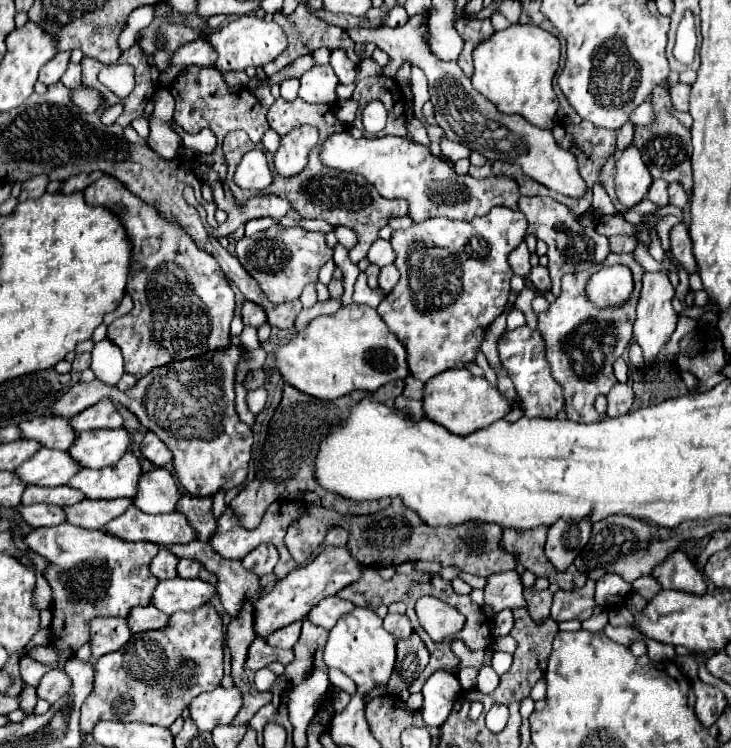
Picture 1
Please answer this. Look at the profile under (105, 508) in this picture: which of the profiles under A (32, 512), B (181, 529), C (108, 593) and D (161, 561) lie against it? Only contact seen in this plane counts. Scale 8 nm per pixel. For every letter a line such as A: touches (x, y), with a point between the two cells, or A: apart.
A: touches (64, 513)
B: touches (117, 516)
C: touches (83, 527)
D: apart

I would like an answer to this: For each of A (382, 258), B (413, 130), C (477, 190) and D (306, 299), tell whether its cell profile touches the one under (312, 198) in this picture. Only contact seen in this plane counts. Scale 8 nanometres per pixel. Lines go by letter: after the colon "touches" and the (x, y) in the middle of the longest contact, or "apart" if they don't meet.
A: touches (370, 247)
B: apart
C: touches (364, 178)
D: apart

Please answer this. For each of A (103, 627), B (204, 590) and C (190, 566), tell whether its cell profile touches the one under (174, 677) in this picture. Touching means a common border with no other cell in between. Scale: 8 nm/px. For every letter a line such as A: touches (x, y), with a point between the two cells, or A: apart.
A: touches (115, 651)
B: touches (189, 610)
C: apart

